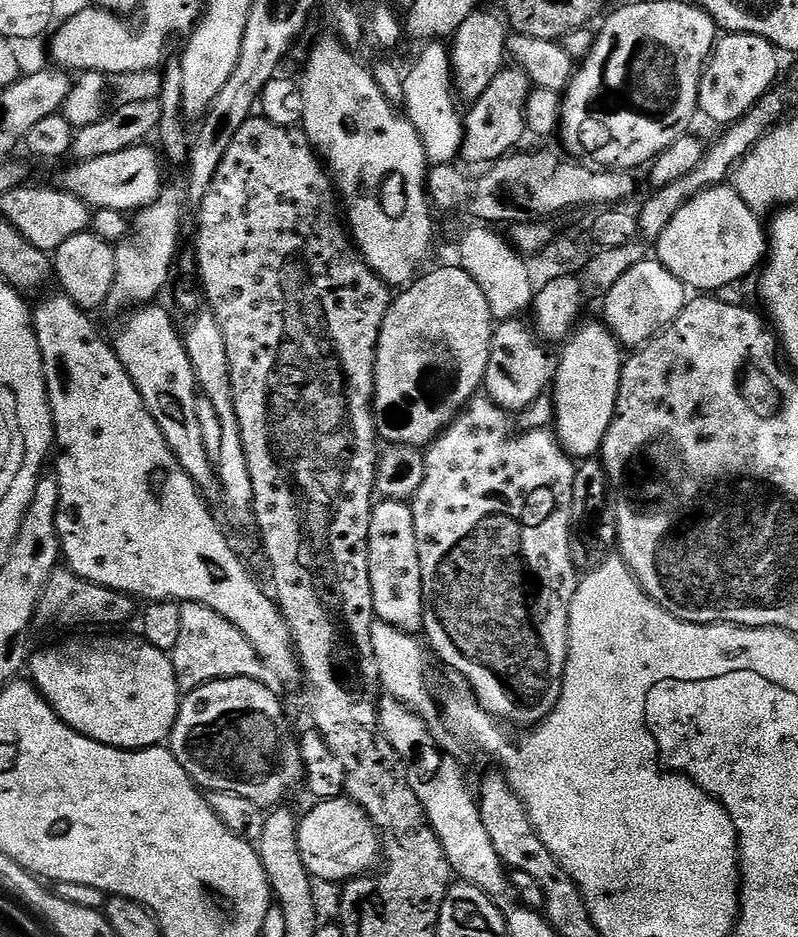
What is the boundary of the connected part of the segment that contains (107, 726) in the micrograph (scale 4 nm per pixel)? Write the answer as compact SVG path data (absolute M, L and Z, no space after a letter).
M116 636L113 640L92 640L89 644L60 644L57 648L44 648L36 657L31 657L31 683L44 695L58 718L86 738L111 748L129 750L163 745L172 735L182 699L176 681L176 666L169 653L150 646L147 640L136 636Z

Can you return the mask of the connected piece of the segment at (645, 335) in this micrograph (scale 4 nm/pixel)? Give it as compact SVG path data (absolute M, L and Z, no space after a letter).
M645 258L622 274L603 300L603 323L607 324L609 331L625 349L635 350L664 331L674 322L674 318L678 318L686 303L686 289L659 260Z

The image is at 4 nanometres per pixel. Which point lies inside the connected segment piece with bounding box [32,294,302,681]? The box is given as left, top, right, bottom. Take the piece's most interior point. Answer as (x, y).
(129, 518)

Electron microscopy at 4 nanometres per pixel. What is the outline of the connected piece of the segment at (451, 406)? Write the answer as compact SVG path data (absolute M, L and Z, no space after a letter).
M459 266L427 272L407 285L397 300L395 297L389 303L378 334L372 410L379 439L388 444L431 444L455 420L465 404L481 391L490 358L494 317L478 282Z

